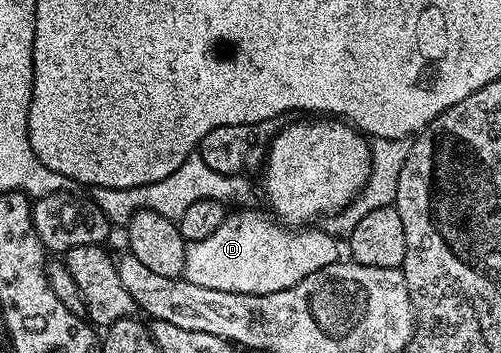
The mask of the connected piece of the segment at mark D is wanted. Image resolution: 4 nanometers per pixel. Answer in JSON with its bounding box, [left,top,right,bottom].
[183,209,338,295]

